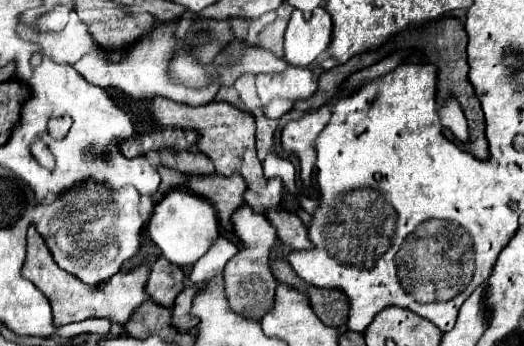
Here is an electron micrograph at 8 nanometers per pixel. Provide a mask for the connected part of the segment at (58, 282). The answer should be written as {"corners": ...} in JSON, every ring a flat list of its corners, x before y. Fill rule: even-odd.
{"corners":[[31,225,29,231,27,231,27,259,25,259,21,275,25,279,33,281,35,287,39,291,43,291,43,295,47,295,47,299,51,303,51,309,53,309,55,327,61,327,61,325,67,325,67,323,73,323,73,321,83,321,83,319,89,319,89,317,105,317,111,323,117,323,119,327,125,327,131,313,143,303,143,293,145,293,145,281,149,277,149,267,141,265,139,269,131,271,129,275,111,277,111,281,107,281,103,287,93,289,93,287,85,285,81,279,77,279,75,275,63,271,55,263,45,239,39,235,35,225]]}

